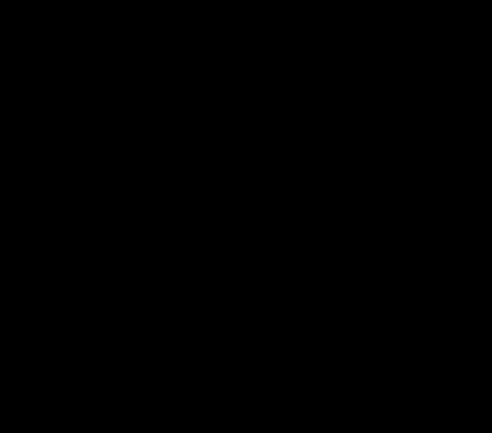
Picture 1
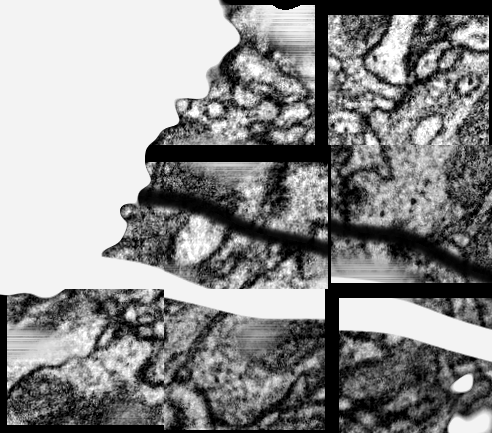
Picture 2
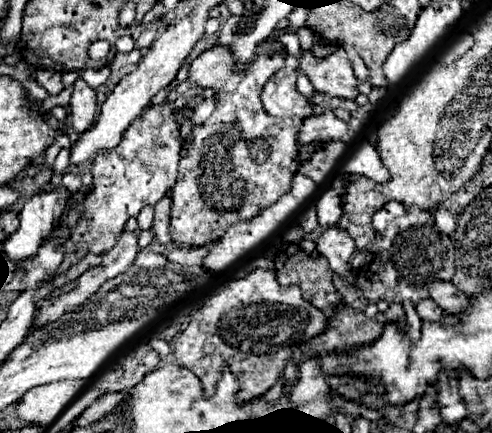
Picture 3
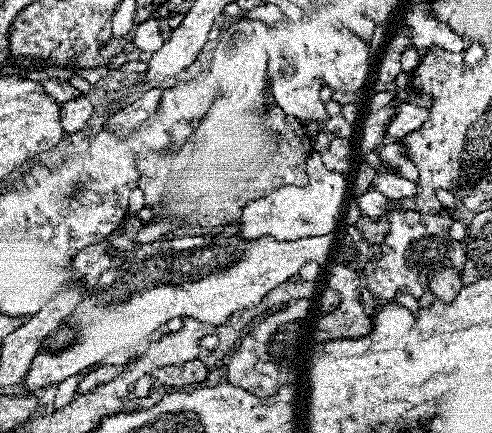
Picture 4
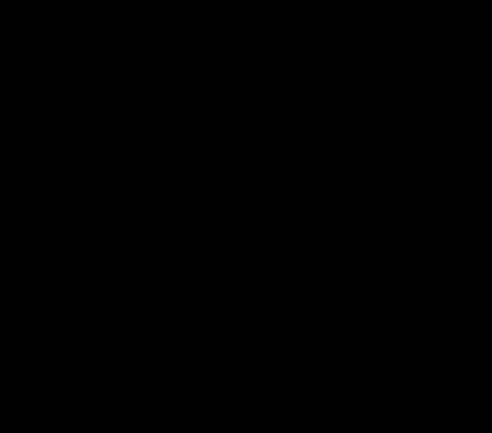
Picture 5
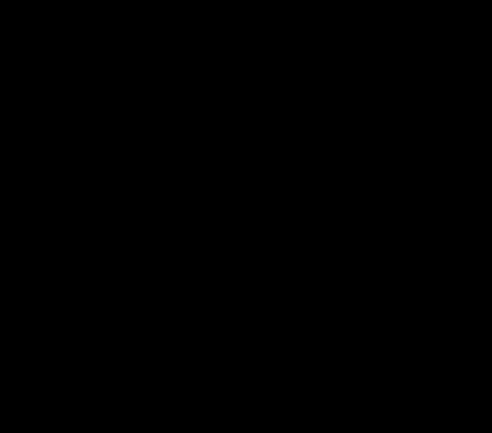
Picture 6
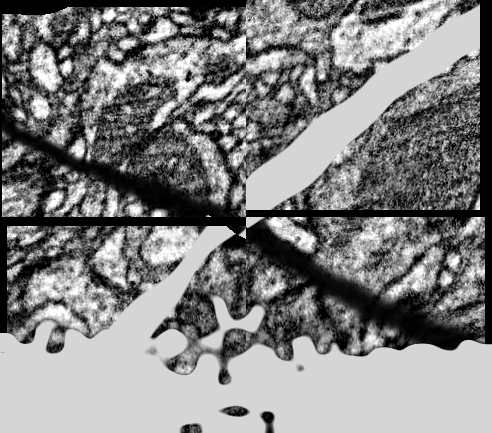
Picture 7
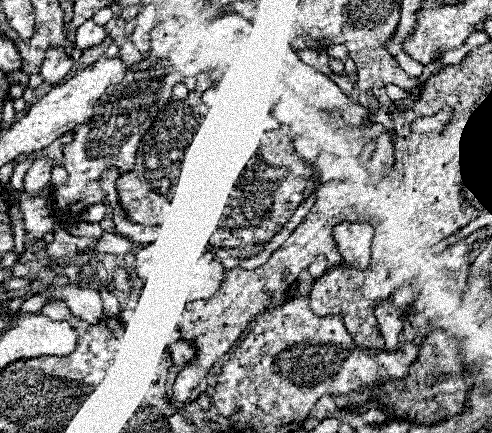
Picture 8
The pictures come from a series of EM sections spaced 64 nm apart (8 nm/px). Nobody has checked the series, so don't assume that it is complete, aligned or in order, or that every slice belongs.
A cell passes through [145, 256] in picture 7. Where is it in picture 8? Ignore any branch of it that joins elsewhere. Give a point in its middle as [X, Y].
[197, 280]

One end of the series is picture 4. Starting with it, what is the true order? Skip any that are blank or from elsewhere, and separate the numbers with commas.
4, 3, 2, 8, 7

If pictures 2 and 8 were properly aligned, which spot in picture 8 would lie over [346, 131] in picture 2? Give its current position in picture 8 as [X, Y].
[369, 129]

